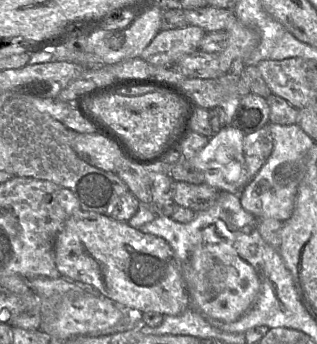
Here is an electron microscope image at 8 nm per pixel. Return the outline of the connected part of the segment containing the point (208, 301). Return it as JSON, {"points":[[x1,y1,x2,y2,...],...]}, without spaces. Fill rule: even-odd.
{"points":[[201,244,190,253,188,263,182,263,191,307,206,317,222,322,238,320,254,303,260,290,260,280,254,268,237,255,230,245]]}

